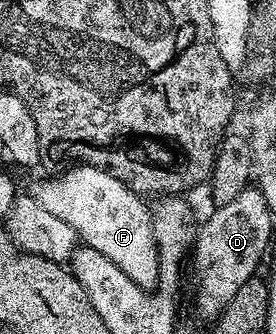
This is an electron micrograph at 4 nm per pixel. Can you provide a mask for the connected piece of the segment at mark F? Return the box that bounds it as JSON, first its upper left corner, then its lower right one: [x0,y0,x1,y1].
[29,165,159,290]

